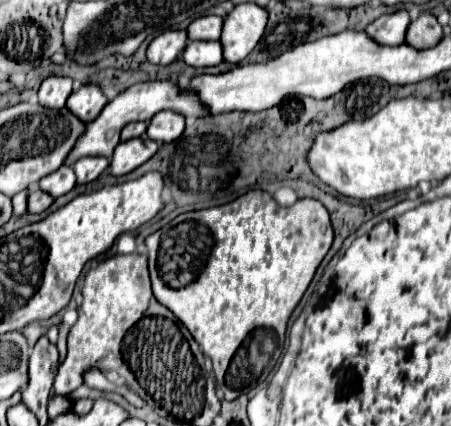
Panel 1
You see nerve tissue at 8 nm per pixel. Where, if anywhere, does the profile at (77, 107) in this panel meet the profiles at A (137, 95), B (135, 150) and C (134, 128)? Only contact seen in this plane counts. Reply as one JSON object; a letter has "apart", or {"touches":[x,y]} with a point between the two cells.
{"A":{"touches":[98,115]},"B":"apart","C":"apart"}

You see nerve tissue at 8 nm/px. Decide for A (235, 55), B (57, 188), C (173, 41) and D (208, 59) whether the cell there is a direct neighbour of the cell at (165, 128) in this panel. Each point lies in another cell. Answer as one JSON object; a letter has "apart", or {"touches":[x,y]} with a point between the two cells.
{"A":"apart","B":"apart","C":"apart","D":"apart"}

